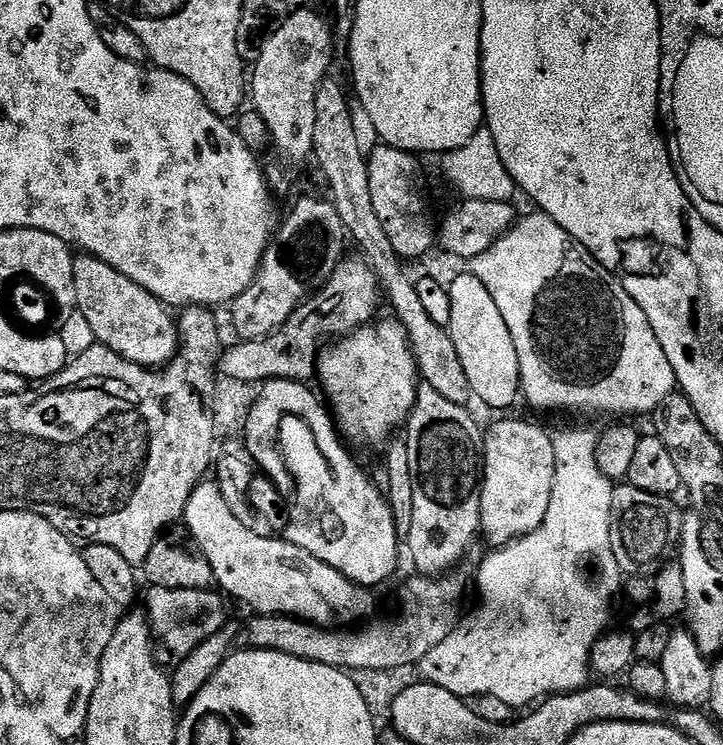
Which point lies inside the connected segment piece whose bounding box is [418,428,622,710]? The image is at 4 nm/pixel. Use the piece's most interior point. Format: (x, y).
(545, 599)

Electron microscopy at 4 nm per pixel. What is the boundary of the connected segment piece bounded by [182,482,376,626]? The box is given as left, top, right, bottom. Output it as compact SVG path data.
M201 482L195 488L190 494L190 502L182 520L183 523L188 523L188 532L196 539L196 544L200 547L199 555L206 561L215 583L217 580L221 584L219 587L229 597L232 595L234 599L249 604L253 613L262 616L294 616L298 620L321 626L348 626L353 622L367 621L375 613L372 611L376 608L376 600L368 593L371 591L365 585L356 584L334 570L334 566L326 566L326 562L314 558L286 538L276 540L275 535L259 536L254 534L254 530L246 530L246 526L234 518L230 506L226 506L226 498L222 498L220 488L214 482Z

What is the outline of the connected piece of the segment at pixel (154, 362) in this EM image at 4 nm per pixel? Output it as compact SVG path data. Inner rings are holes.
M87 254L77 255L74 259L74 290L76 291L76 308L90 322L90 330L94 330L96 343L108 347L115 354L128 359L146 369L162 369L176 356L178 347L178 324L171 316L169 309L154 294L150 294L138 282L126 278L126 274L118 274L114 266L106 266L98 258Z

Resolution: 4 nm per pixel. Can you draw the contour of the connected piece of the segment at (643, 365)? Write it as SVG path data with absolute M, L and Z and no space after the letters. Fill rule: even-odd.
M532 210L529 216L521 215L511 230L503 236L486 254L478 254L470 261L470 271L473 276L490 290L490 298L494 298L494 303L498 306L502 318L506 318L506 326L510 326L510 338L514 338L514 350L518 350L518 366L520 367L520 390L523 399L528 399L536 408L541 408L544 412L605 412L608 418L632 418L628 416L640 416L643 412L655 413L656 407L662 402L666 402L668 396L677 391L676 375L674 366L670 366L670 358L666 358L666 350L662 350L662 342L658 342L658 334L654 334L654 326L650 324L650 318L642 311L642 306L626 294L622 282L606 266L602 266L558 222L554 222L544 212Z

